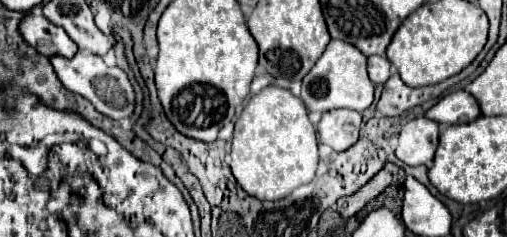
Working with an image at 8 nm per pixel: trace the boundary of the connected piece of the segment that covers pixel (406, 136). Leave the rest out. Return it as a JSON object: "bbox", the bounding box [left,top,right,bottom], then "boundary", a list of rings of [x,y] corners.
{"bbox":[395,116,439,166],"boundary":[[[425,116],[409,120],[399,132],[399,146],[395,156],[407,166],[421,166],[433,160],[439,140],[439,124],[425,120]]]}

